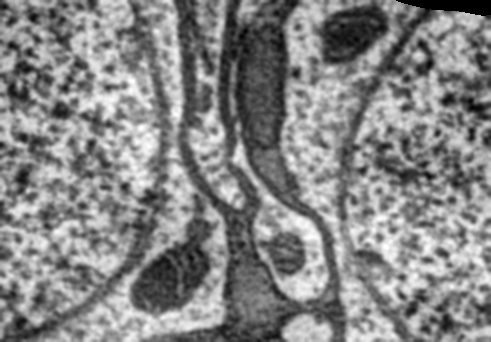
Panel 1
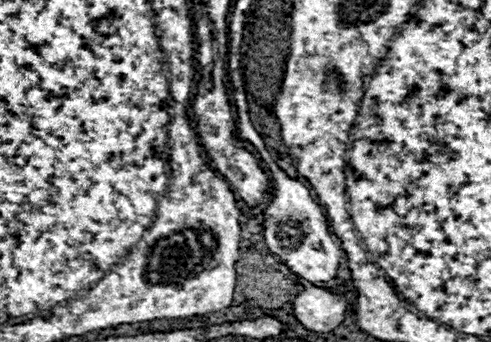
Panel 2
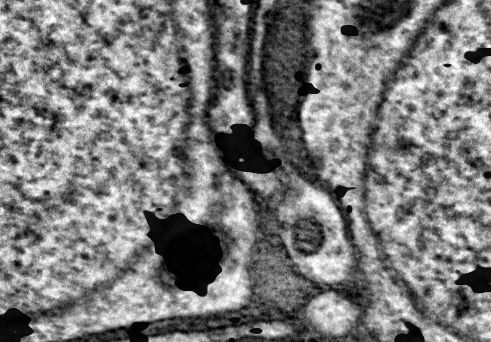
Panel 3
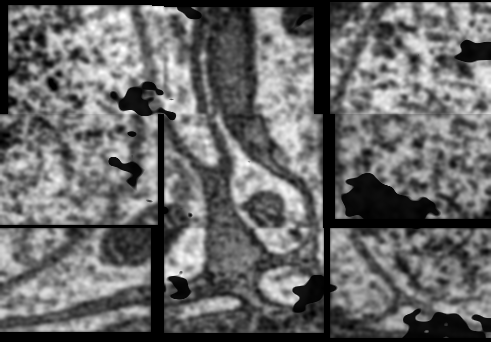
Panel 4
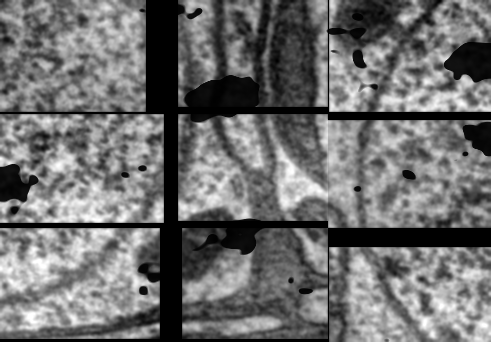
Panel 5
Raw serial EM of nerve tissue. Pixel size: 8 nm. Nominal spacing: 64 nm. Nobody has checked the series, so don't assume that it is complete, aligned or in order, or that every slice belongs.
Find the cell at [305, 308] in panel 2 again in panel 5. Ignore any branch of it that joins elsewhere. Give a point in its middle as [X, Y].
[319, 306]

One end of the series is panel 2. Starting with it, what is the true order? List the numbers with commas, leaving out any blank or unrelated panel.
2, 3, 1, 4, 5

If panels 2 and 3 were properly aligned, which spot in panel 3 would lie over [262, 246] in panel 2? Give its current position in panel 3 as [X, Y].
[282, 248]

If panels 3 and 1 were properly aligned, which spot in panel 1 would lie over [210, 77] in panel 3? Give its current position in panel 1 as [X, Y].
[189, 98]

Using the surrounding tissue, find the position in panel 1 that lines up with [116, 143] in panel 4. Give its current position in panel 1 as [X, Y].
[134, 184]

